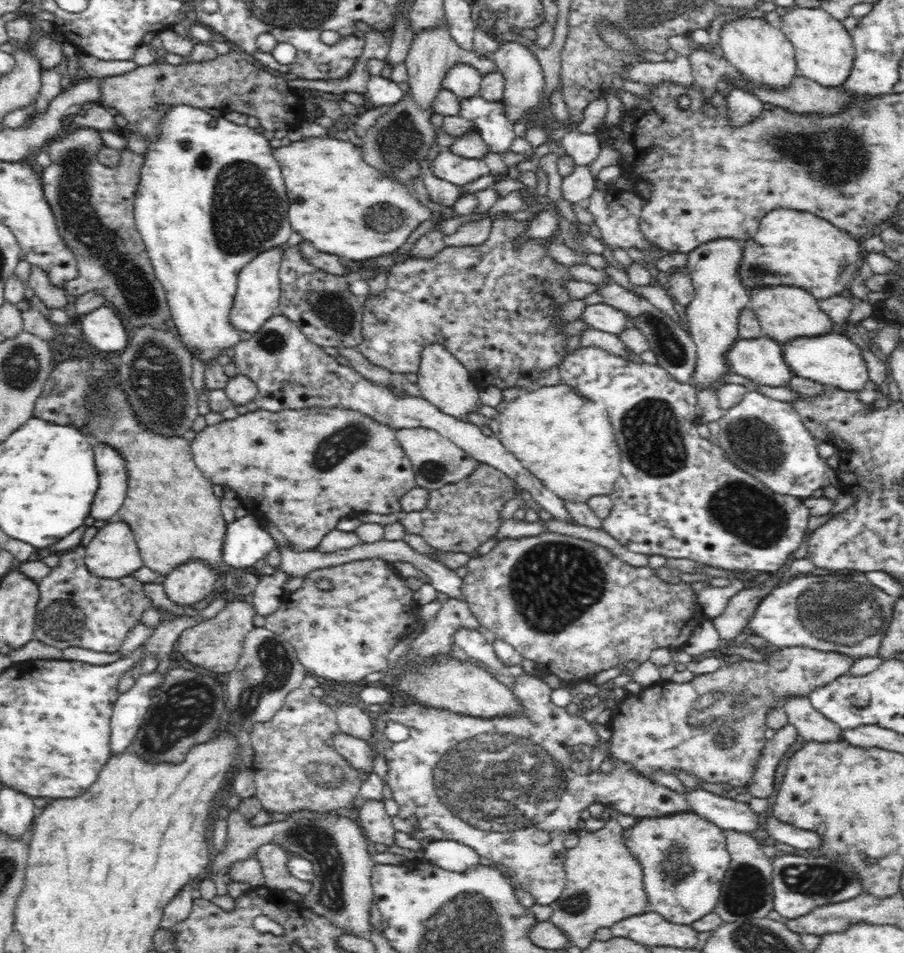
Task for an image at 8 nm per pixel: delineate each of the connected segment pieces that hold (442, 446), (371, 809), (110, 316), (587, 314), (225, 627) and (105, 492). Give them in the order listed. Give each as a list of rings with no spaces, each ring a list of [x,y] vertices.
[[[416,426],[416,428],[404,427],[395,429],[395,435],[410,459],[418,487],[436,490],[442,488],[445,484],[454,484],[462,478],[466,478],[480,463],[465,450],[462,450],[462,447],[431,428],[422,426]]]
[[[365,800],[359,811],[359,825],[371,845],[384,844],[391,848],[396,846],[396,829],[392,825],[392,817],[386,813],[384,808],[383,802]]]
[[[104,305],[82,318],[82,336],[104,355],[114,355],[128,346],[128,334],[122,319]]]
[[[606,303],[588,305],[581,316],[592,329],[618,336],[628,325],[627,315]]]
[[[227,602],[216,616],[205,619],[196,626],[186,628],[178,636],[174,647],[189,663],[200,666],[202,669],[214,670],[214,673],[223,674],[225,677],[226,674],[236,669],[243,652],[246,635],[255,627],[252,623],[255,614],[256,611],[251,603]]]
[[[93,441],[92,446],[96,452],[95,462],[100,482],[96,498],[92,502],[90,517],[96,521],[112,520],[117,517],[127,495],[126,457],[122,457],[121,453],[105,442]]]

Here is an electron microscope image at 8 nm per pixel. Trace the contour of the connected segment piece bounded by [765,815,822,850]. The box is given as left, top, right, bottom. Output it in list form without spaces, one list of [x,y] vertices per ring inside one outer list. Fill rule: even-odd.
[[[774,815],[767,818],[765,828],[777,844],[789,844],[794,848],[802,848],[802,850],[822,846],[822,838],[817,832],[786,825],[778,821]]]

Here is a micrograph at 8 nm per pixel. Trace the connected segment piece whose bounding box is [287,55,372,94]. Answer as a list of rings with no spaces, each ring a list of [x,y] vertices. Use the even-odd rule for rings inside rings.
[[[360,56],[355,62],[351,72],[342,79],[331,80],[305,80],[296,79],[287,81],[287,84],[292,90],[317,90],[330,94],[340,94],[344,92],[356,92],[362,94],[367,92],[368,80],[372,78],[369,74],[367,64],[370,58],[366,60],[364,56]]]

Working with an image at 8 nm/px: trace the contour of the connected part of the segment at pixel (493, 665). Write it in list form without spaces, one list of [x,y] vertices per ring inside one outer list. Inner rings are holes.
[[[460,626],[454,632],[453,641],[472,658],[476,658],[494,675],[504,675],[506,667],[497,660],[492,645],[480,631]]]

